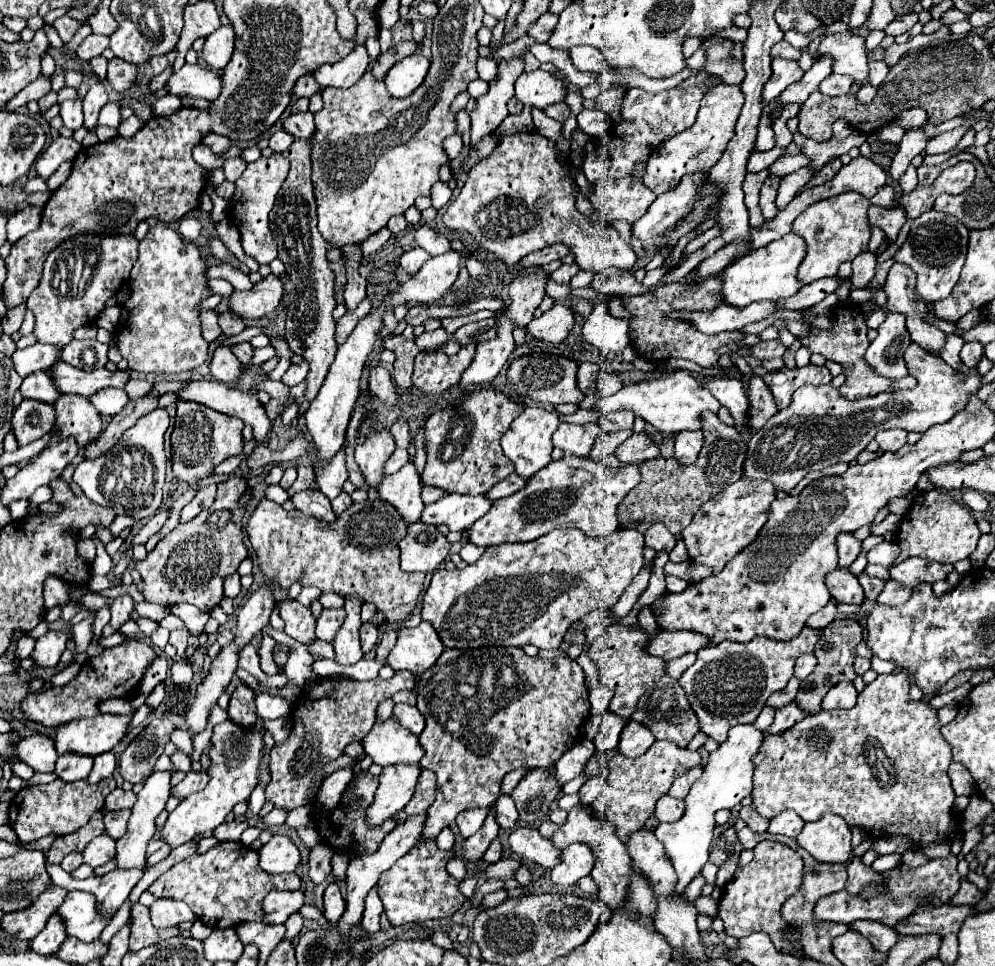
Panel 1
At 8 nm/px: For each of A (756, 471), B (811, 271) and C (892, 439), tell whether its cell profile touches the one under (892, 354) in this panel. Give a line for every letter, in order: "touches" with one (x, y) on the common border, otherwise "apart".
A: touches (904, 360)
B: apart
C: apart

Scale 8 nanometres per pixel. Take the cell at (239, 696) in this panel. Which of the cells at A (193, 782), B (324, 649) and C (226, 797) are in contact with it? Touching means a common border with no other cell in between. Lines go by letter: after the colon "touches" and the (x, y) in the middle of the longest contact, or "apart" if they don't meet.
A: apart
B: apart
C: touches (241, 725)

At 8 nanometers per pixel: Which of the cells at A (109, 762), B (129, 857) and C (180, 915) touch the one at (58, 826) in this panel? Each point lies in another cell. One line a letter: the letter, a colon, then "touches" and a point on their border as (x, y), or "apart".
A: touches (97, 781)
B: apart
C: apart

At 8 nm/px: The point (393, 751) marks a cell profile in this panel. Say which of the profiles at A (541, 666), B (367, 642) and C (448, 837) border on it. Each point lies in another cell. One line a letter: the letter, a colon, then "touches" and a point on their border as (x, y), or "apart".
A: touches (422, 749)
B: apart
C: apart

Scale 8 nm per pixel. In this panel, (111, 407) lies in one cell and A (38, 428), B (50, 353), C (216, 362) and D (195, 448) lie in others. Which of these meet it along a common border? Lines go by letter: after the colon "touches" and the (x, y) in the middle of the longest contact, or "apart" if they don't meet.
A: apart
B: apart
C: apart
D: apart

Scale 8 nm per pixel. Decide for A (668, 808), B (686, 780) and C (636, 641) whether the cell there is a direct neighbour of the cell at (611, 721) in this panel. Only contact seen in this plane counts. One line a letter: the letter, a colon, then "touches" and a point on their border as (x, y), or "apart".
A: apart
B: apart
C: touches (617, 714)

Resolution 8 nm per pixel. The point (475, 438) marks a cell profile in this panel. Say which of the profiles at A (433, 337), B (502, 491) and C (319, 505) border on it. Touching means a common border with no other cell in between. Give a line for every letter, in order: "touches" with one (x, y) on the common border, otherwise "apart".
A: apart
B: touches (498, 481)
C: apart

